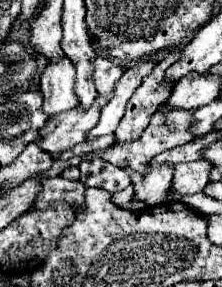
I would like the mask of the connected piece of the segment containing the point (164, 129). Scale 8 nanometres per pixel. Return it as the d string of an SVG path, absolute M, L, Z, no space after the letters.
M160 105L160 109L152 115L150 119L150 125L144 129L142 137L128 143L128 145L112 145L104 151L96 151L96 153L90 153L90 155L96 155L100 159L106 159L108 163L128 171L130 179L132 179L132 185L134 185L134 191L136 191L136 197L140 201L144 201L148 207L156 207L160 203L166 201L166 193L168 193L168 187L172 183L172 165L162 165L162 167L150 167L150 161L160 155L162 151L170 151L182 143L188 143L192 141L192 133L190 133L190 123L192 123L192 115L194 111L182 111L182 109L168 109L164 105Z

